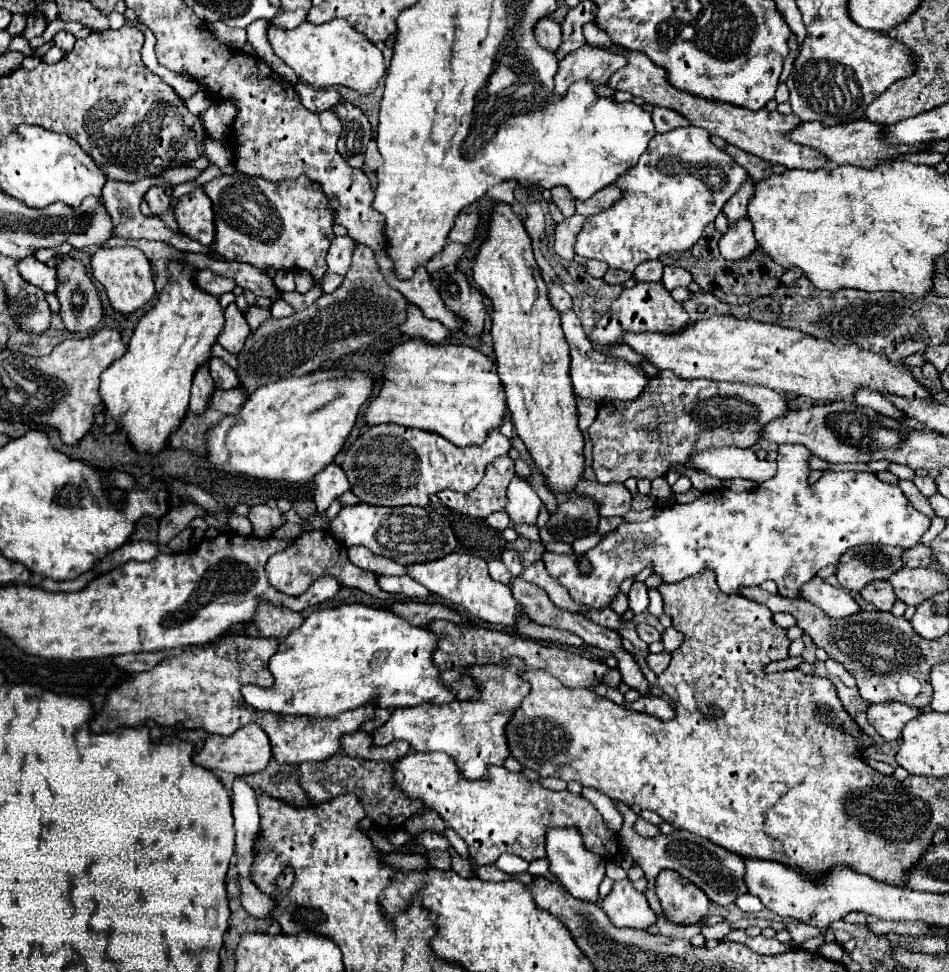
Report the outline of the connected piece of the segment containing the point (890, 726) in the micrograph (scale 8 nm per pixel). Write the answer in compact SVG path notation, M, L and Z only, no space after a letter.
M883 702L877 706L869 706L869 722L885 740L899 740L901 728L919 714L921 710L905 706L901 702Z

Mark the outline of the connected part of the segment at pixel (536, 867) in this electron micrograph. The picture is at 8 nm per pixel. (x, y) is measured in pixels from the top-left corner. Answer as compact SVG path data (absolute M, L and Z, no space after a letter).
M541 858L541 860L531 862L531 864L529 864L529 874L549 878L549 882L557 882L557 878L549 872L549 860L547 860L547 858Z

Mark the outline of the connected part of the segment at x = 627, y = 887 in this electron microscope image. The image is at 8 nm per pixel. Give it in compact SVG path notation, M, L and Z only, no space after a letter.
M619 880L601 902L603 912L617 928L647 930L657 922L655 912L649 908L643 892L637 892L629 880Z

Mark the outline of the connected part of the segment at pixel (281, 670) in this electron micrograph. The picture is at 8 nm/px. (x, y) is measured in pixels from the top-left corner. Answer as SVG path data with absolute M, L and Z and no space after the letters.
M343 604L337 608L315 610L305 618L303 626L293 630L281 644L269 662L269 670L275 676L273 688L243 686L243 700L255 710L275 714L303 714L303 716L337 716L339 712L377 702L379 708L403 708L423 702L441 704L455 700L457 692L449 690L439 680L439 668L433 664L433 650L437 648L437 636L431 630L413 626L409 620L389 612L387 608L375 608L365 604Z

